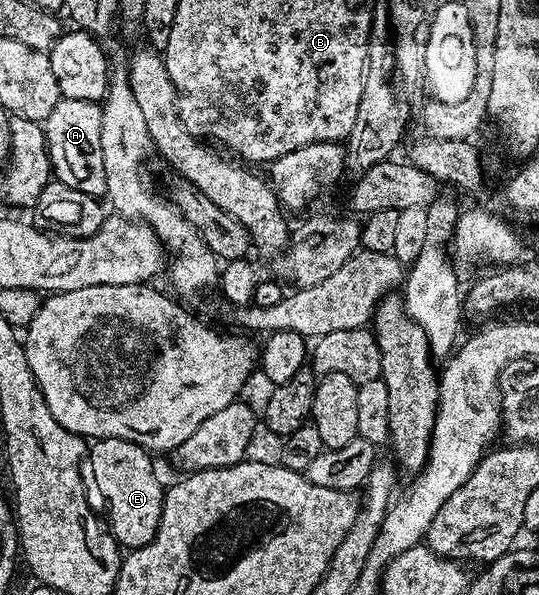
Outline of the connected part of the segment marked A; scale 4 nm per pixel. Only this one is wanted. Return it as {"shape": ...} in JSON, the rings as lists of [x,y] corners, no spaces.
{"shape":[[[59,97],[56,108],[52,108],[44,124],[53,177],[68,184],[68,188],[76,188],[76,192],[105,195],[104,152],[100,152],[101,123],[102,107],[99,103]]]}

